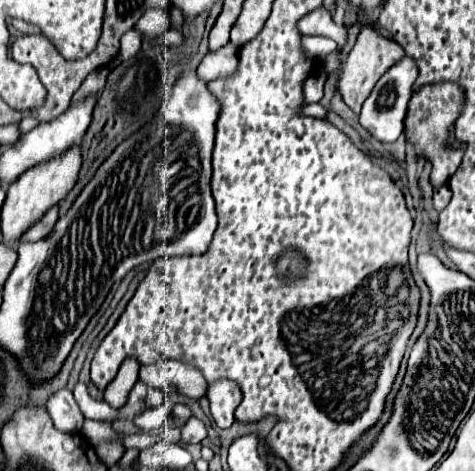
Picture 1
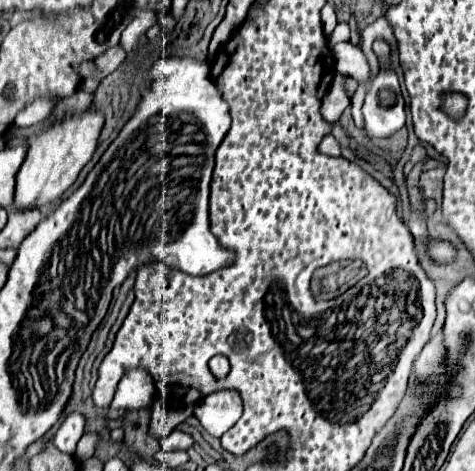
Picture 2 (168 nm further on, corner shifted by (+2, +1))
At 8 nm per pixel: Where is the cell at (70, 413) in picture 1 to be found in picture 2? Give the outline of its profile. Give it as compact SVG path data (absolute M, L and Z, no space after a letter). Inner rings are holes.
M69 413L65 417L65 421L61 423L61 427L59 427L59 431L53 439L53 445L57 449L61 449L63 453L73 455L75 447L77 447L77 441L83 435L83 427L85 427L85 419L79 413Z

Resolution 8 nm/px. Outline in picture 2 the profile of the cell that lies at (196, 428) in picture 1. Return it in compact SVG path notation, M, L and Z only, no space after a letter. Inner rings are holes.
M173 431L169 437L161 441L161 447L165 451L177 451L177 449L189 449L193 447L193 437L183 433L183 431Z

